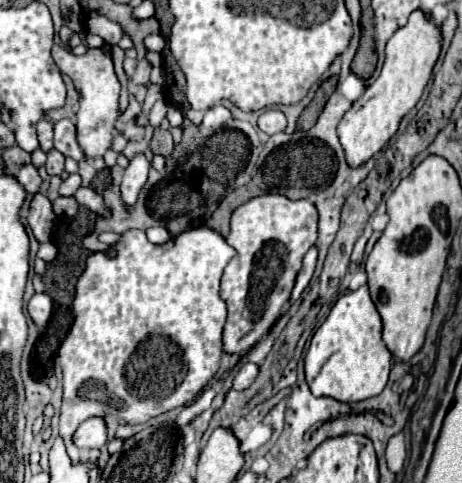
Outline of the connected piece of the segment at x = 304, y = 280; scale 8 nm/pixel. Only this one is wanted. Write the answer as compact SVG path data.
M312 246L304 256L304 264L302 264L302 270L296 278L296 286L294 286L294 292L292 292L292 300L296 300L304 292L304 288L308 286L308 282L314 274L314 268L316 268L316 258L318 258L318 248Z

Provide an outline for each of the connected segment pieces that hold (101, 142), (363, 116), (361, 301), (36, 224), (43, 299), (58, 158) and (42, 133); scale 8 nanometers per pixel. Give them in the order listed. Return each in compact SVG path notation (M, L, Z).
M54 45L52 57L60 72L68 74L80 94L80 108L76 114L76 132L78 132L78 142L86 154L86 158L98 158L104 156L104 152L112 146L114 138L114 122L120 114L118 108L118 98L120 98L120 80L114 72L114 62L112 56L106 48L88 48L86 54L82 56L72 56L63 45Z
M414 10L408 24L394 32L386 44L386 60L380 76L366 88L366 92L352 104L338 124L338 138L344 148L350 166L364 164L374 156L398 130L400 120L418 104L422 92L432 76L432 68L442 50L440 26L432 22L432 16Z
M362 286L354 292L342 294L336 304L332 306L326 322L314 332L310 348L304 358L304 372L306 372L306 382L312 390L314 396L328 396L340 402L360 402L372 396L378 396L386 382L388 382L388 372L392 368L392 356L382 342L382 320L380 314L368 294L368 286Z
M36 194L32 204L30 204L30 214L28 214L28 224L38 238L38 242L50 242L52 238L52 228L54 228L56 214L52 210L52 204L46 196Z
M34 294L28 302L28 314L32 316L36 328L46 328L52 316L52 300L48 294Z
M52 148L48 152L48 160L46 160L46 170L48 174L60 174L64 170L64 154L62 152L56 152L56 148Z
M46 118L38 120L38 124L36 124L38 140L40 140L40 148L42 148L44 152L48 152L48 150L52 148L52 128L54 128L54 124L48 122Z

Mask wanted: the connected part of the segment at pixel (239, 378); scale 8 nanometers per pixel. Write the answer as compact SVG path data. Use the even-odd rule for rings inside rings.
M248 362L248 364L244 364L244 366L240 368L240 372L236 374L232 388L234 388L234 390L244 390L244 388L248 388L248 386L256 380L256 376L258 376L258 366L252 364L252 362Z

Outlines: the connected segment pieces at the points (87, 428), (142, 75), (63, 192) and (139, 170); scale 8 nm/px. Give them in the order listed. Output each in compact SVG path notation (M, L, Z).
M88 418L80 424L80 428L74 432L72 442L80 450L88 448L102 448L106 444L106 424L102 418Z
M140 60L136 66L136 72L132 76L132 84L134 86L148 86L150 84L150 64L146 60Z
M70 174L60 186L60 196L74 196L74 192L80 188L80 184L82 184L80 174Z
M140 156L130 160L130 164L124 172L122 186L120 186L120 196L122 196L122 202L124 202L126 210L134 208L134 204L138 200L138 194L148 180L148 170L150 170L150 162L140 162Z

